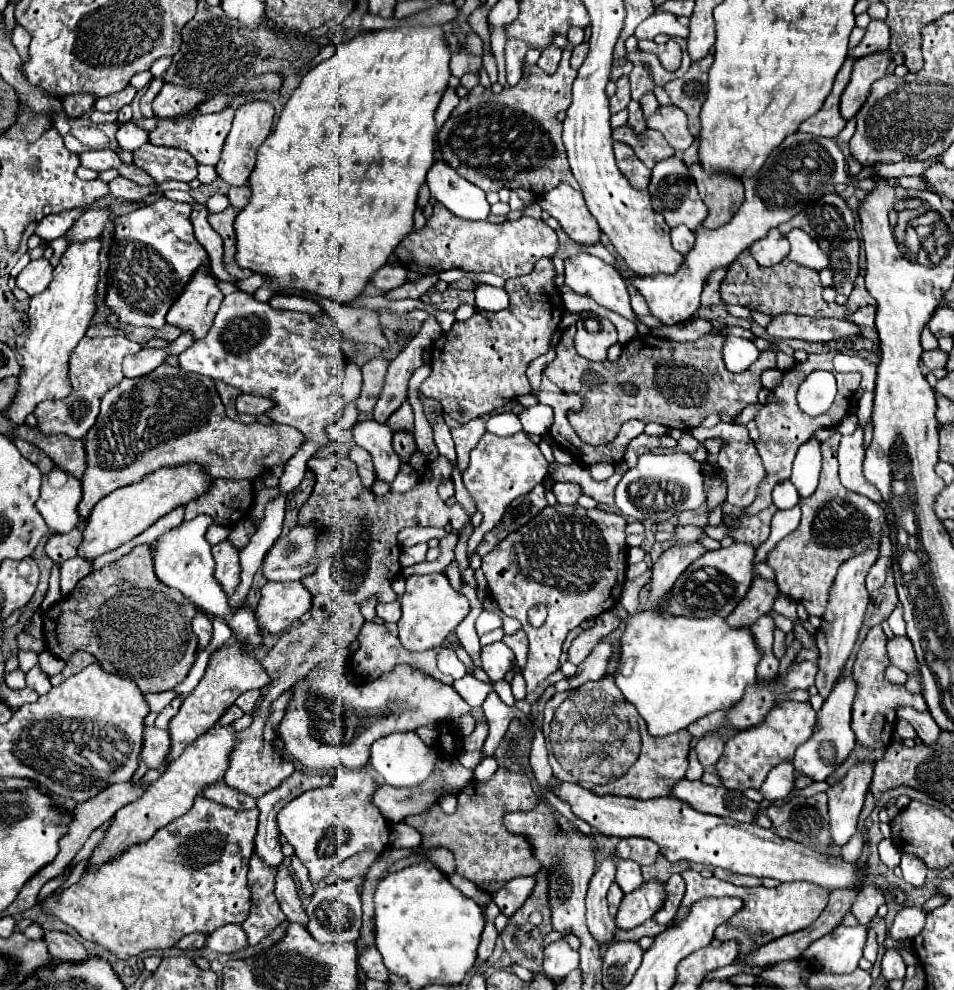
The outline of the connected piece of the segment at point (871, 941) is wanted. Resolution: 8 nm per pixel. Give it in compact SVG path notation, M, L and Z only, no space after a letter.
M868 929L868 941L866 941L866 947L864 947L864 957L868 961L876 961L876 951L878 951L878 945L876 945L876 933L872 929Z

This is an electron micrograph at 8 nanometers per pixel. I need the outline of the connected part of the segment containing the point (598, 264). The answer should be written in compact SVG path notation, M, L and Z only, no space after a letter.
M578 253L574 257L568 257L564 259L564 285L570 287L572 291L576 291L578 295L586 295L590 299L594 299L598 305L614 311L614 313L620 313L624 315L626 319L633 321L637 327L640 335L648 335L651 330L640 323L630 307L630 297L628 297L628 289L626 289L626 281L622 279L622 275L608 263L604 263L602 259L594 257L594 255L588 255L588 253Z

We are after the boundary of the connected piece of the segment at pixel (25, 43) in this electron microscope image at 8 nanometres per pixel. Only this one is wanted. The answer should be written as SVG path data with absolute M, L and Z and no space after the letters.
M17 24L13 30L12 42L23 61L29 58L29 45L31 35L20 24Z

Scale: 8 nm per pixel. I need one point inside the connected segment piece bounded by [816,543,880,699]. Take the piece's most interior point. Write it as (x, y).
(840, 626)

